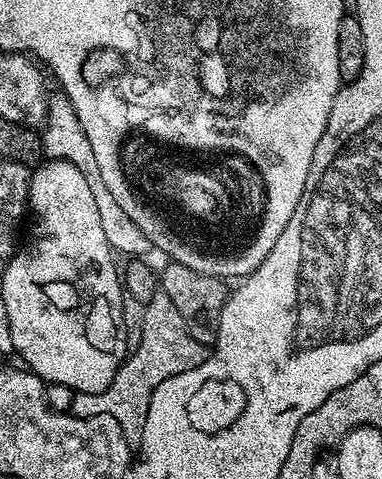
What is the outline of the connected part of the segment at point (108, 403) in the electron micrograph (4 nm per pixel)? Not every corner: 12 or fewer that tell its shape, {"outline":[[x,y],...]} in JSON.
{"outline":[[168,293],[145,305],[140,345],[112,385],[75,394],[80,419],[116,417],[134,449],[160,381],[208,354]]}

